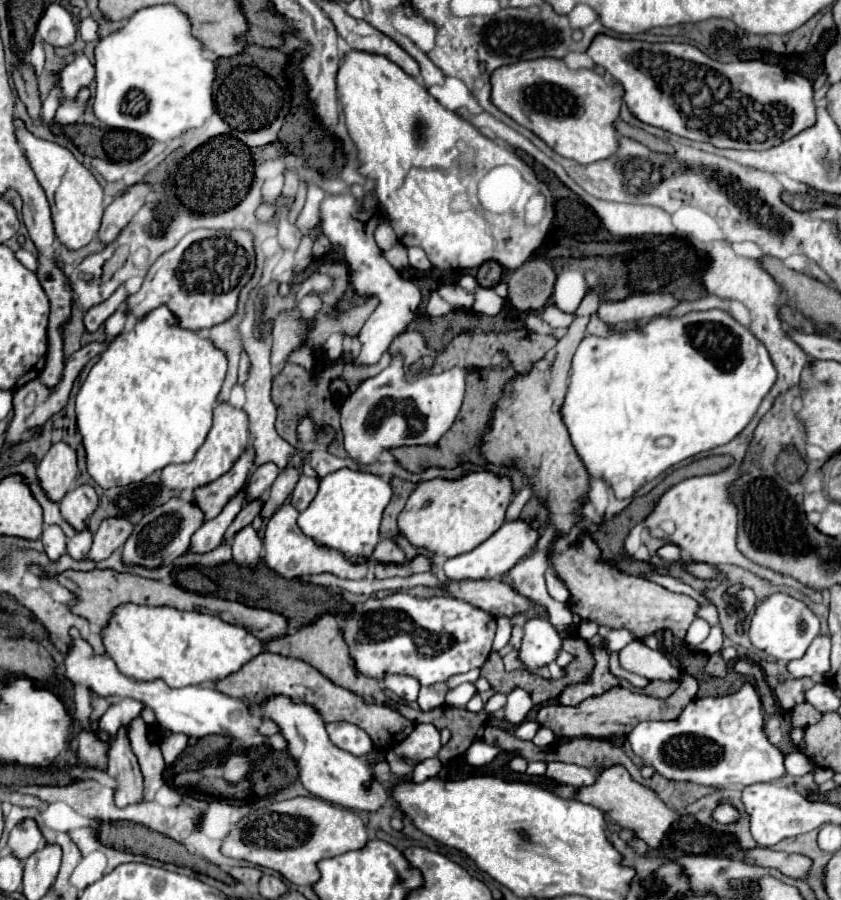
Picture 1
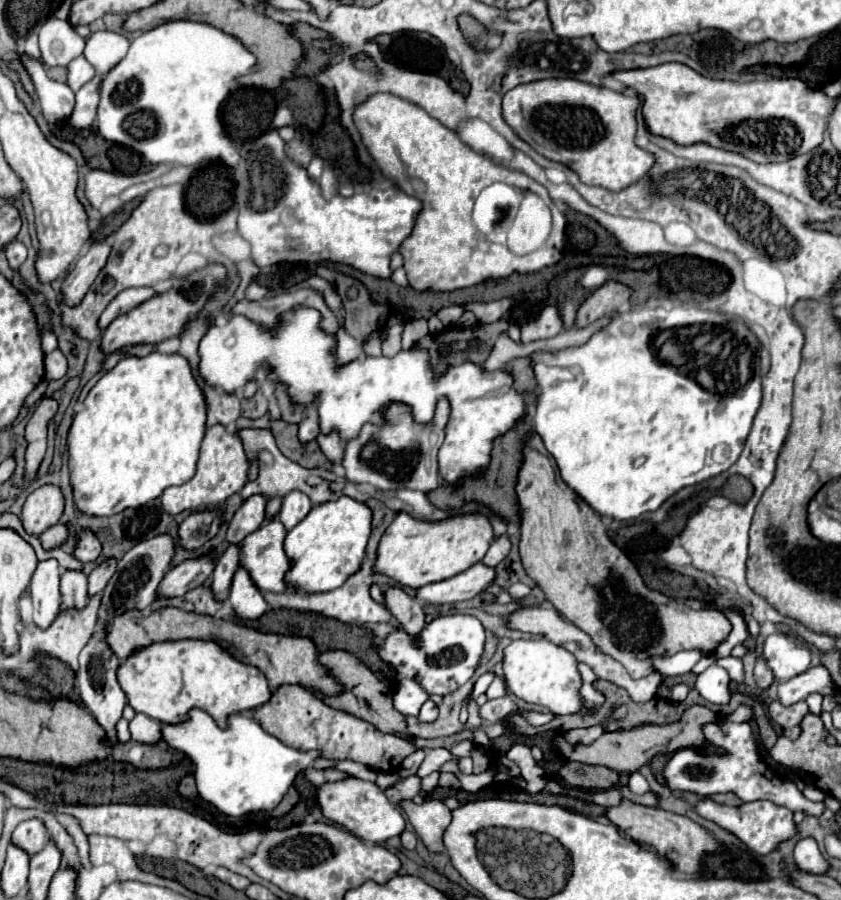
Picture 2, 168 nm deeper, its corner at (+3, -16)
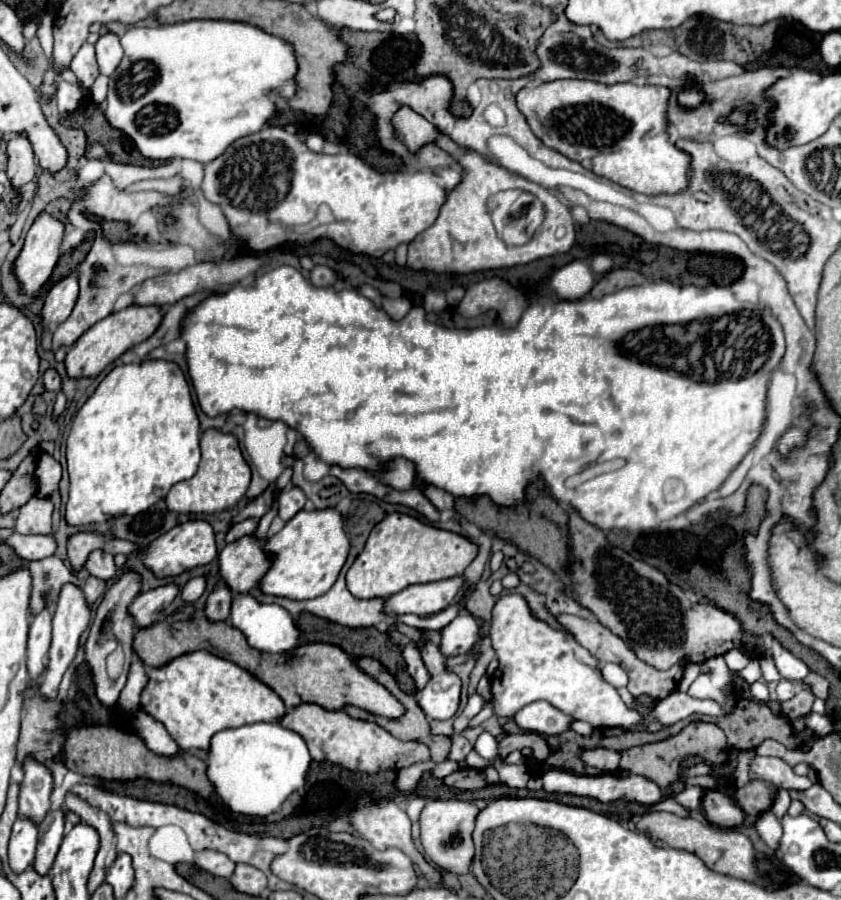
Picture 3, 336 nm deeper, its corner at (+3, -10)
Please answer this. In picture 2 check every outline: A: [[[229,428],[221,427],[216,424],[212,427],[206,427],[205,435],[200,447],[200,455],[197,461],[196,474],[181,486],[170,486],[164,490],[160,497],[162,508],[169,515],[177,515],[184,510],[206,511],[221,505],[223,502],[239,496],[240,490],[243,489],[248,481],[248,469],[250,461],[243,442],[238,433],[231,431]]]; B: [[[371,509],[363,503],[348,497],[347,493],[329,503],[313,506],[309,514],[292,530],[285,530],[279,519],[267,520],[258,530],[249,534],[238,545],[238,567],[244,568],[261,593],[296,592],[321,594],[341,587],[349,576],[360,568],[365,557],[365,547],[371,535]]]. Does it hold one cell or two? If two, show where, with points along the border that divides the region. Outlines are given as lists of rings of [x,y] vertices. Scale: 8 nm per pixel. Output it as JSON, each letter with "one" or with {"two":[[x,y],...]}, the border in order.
{"A":"one","B":{"two":[[287,531],[283,551],[289,567],[283,580],[292,590]]}}

